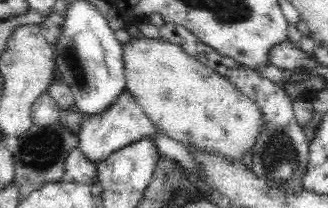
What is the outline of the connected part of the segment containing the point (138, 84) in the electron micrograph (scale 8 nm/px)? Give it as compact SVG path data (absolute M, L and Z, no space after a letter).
M131 38L131 41L122 48L126 89L163 134L181 144L193 144L197 148L205 148L209 152L219 152L221 156L232 157L233 160L241 160L242 156L254 146L262 129L261 110L227 78L190 56L180 45L169 43L163 38Z

